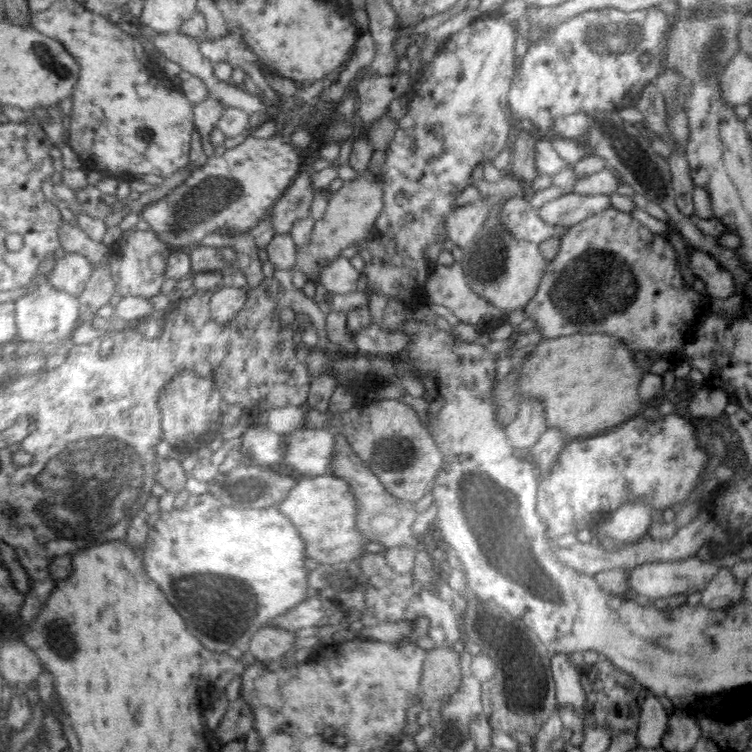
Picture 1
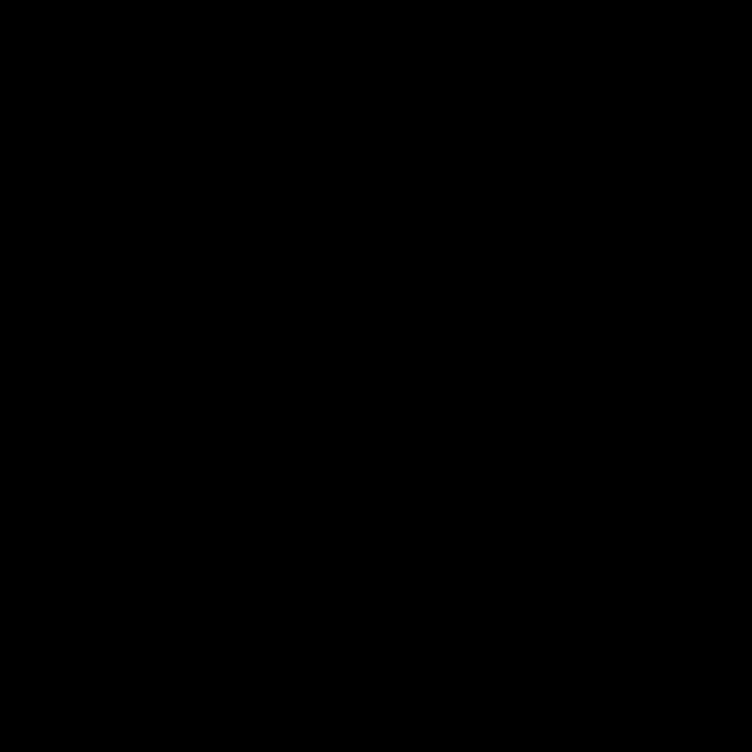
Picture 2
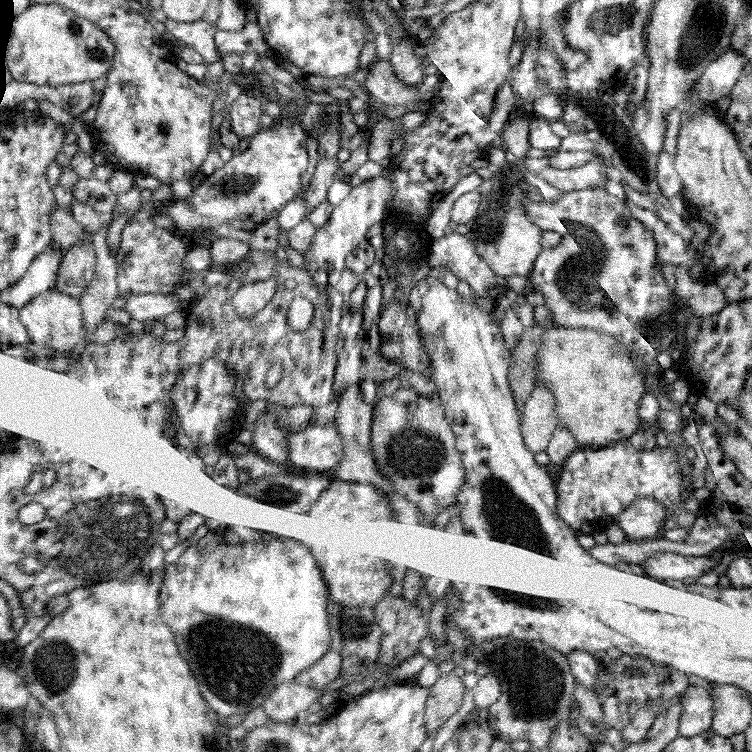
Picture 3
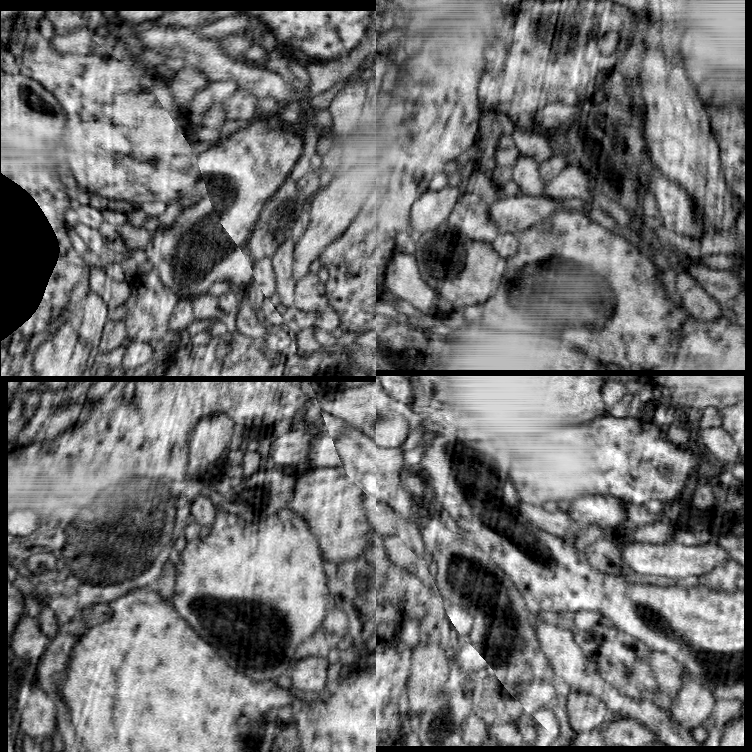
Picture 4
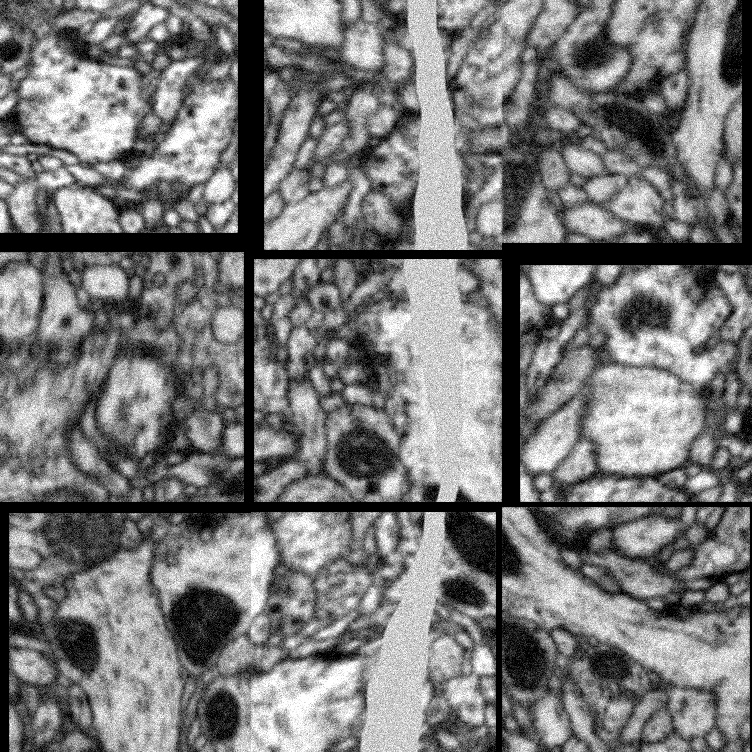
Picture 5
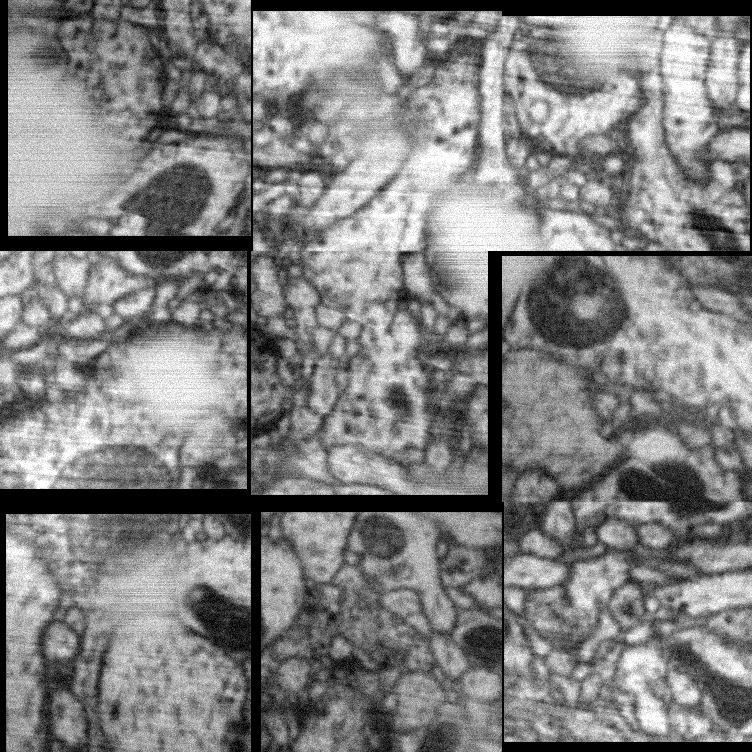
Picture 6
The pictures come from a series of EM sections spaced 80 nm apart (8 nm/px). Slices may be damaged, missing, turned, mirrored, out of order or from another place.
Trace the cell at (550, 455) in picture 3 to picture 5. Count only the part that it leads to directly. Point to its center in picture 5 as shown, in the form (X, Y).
(579, 466)

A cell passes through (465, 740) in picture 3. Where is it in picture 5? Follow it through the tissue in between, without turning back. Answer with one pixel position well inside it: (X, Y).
(465, 695)

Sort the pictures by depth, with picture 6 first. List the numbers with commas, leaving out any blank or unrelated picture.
6, 4, 1, 3, 5

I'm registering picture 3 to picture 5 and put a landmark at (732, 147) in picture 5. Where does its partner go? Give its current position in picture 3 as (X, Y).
(684, 129)

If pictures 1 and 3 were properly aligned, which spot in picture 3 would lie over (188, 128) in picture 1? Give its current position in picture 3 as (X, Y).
(204, 123)

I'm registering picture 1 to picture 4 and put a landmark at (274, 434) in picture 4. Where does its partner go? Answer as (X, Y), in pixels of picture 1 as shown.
(265, 428)

